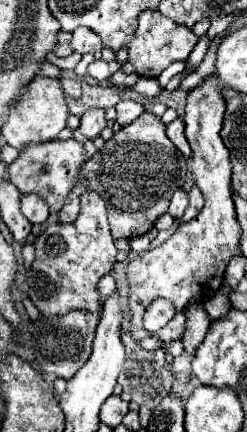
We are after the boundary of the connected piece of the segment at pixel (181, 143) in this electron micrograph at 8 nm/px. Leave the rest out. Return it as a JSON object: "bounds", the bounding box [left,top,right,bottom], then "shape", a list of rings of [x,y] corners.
{"bounds":[166,119,192,157],"shape":[[[176,119],[176,121],[168,123],[168,125],[166,125],[166,133],[168,133],[170,141],[182,151],[182,155],[184,155],[184,157],[190,157],[192,149],[190,149],[190,145],[188,145],[186,137],[184,137],[184,121],[182,121],[182,119]]]}

